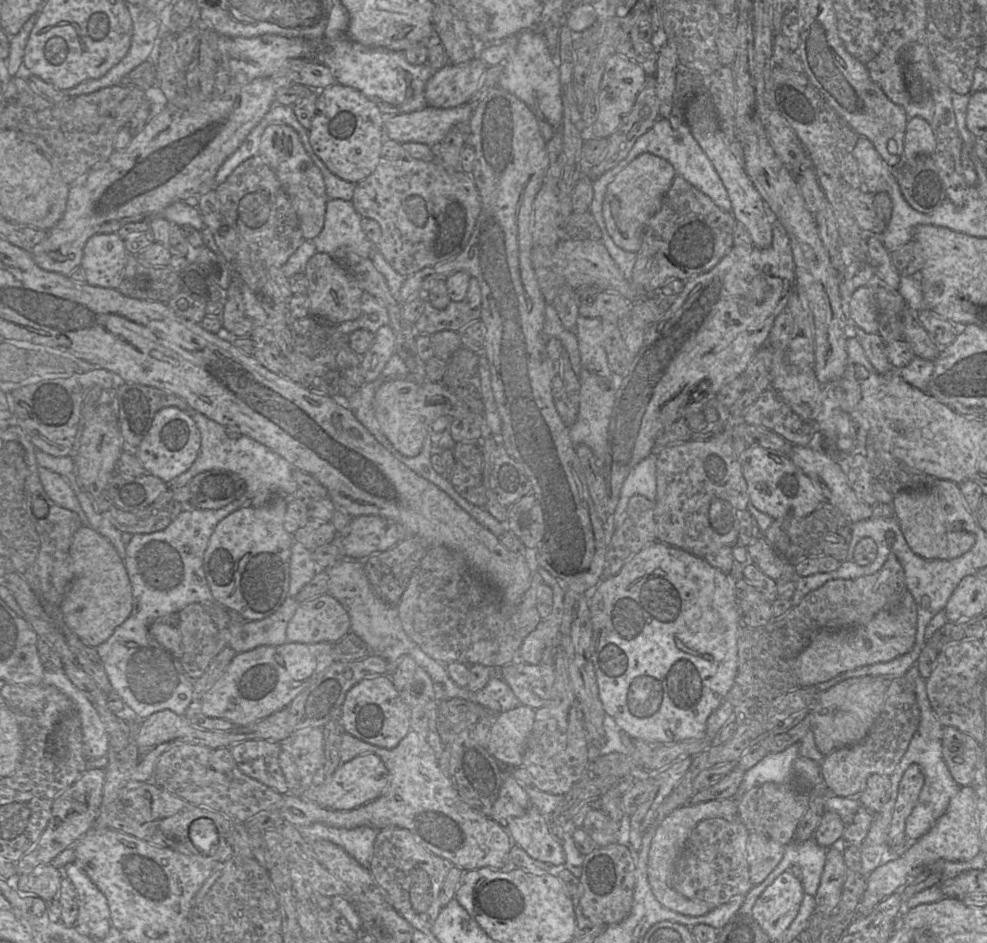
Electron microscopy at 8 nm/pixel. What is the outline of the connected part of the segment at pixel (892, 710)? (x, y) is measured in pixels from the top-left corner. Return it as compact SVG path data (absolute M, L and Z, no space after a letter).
M905 676L889 681L884 707L863 741L837 749L820 763L821 773L829 792L833 795L857 798L872 774L890 776L904 756L920 722L920 709L911 679Z

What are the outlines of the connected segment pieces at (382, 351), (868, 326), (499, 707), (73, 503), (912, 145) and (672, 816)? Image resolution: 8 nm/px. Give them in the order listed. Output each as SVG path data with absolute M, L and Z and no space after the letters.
M384 325L375 333L369 350L361 355L360 366L365 381L377 380L391 356L395 353L395 335L390 325Z
M861 286L852 294L849 321L869 334L878 333L878 307L871 286Z
M494 675L488 684L474 694L474 701L494 714L500 714L521 705L510 686L498 675Z
M42 466L38 467L38 475L48 497L57 505L77 513L82 524L90 527L89 520L65 478Z
M920 117L909 118L904 135L903 156L905 161L920 154L932 155L936 147L931 124Z
M723 799L698 804L687 804L672 811L657 826L649 850L647 873L653 894L665 908L692 917L703 916L712 910L704 901L687 898L679 894L672 887L672 874L676 861L690 834L699 822L712 818L722 818L729 822L739 822L736 800Z

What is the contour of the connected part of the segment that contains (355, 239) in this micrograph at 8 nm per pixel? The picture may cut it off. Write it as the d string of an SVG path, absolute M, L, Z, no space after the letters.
M328 199L324 227L320 234L311 240L316 251L333 255L337 249L347 247L361 257L370 258L373 248L377 248L377 245L373 244L364 233L361 219L362 217L355 210L352 201Z

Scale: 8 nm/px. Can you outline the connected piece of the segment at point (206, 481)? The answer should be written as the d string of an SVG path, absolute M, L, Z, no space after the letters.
M208 470L194 476L186 485L197 509L216 510L240 499L246 492L245 481L227 470Z

